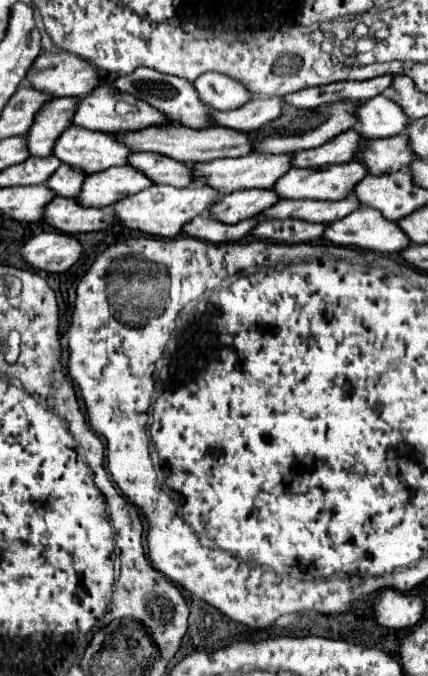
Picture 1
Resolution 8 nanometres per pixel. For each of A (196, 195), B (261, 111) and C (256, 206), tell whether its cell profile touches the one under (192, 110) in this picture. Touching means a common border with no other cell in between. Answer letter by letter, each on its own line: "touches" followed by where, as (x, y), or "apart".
A: apart
B: touches (212, 118)
C: apart

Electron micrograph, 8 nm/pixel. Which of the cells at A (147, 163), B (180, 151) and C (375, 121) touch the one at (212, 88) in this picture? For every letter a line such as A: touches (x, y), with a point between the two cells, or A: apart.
A: apart
B: apart
C: apart

